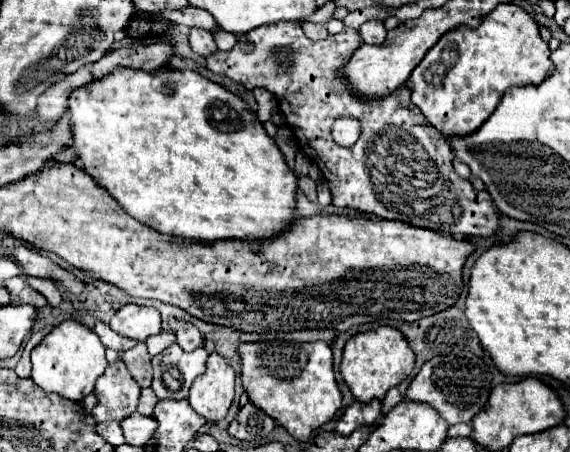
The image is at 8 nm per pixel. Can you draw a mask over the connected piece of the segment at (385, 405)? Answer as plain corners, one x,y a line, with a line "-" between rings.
392,388
392,390
386,394
386,398
382,400
382,418
384,418
400,400
402,400
402,396
400,396
398,388

